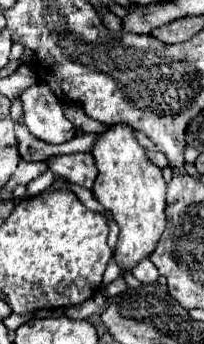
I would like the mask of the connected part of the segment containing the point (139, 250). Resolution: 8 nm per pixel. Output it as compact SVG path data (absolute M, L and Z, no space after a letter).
M115 124L107 132L103 132L91 154L99 170L93 184L93 196L105 210L111 212L113 220L119 226L119 240L113 258L125 272L137 266L143 258L149 258L149 254L153 254L153 248L159 244L159 238L167 224L165 180L161 176L161 168L145 158L145 150L137 144L133 130L125 124Z

